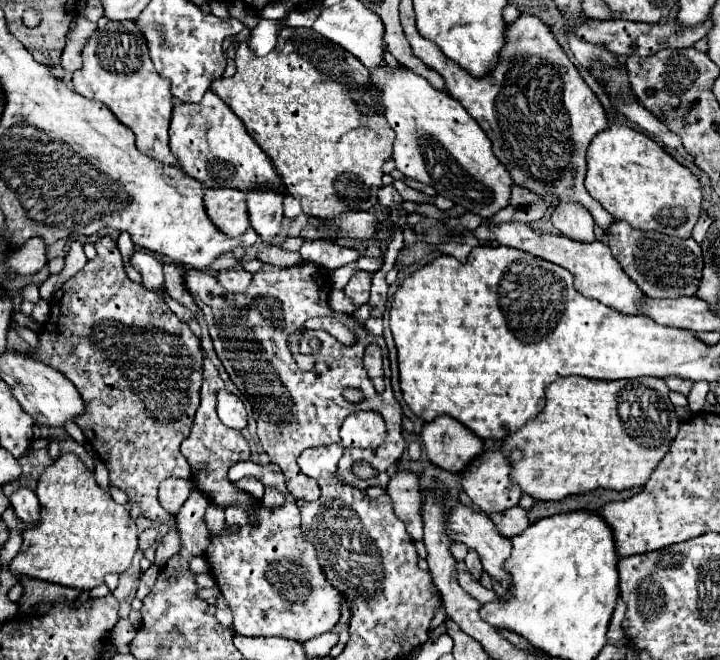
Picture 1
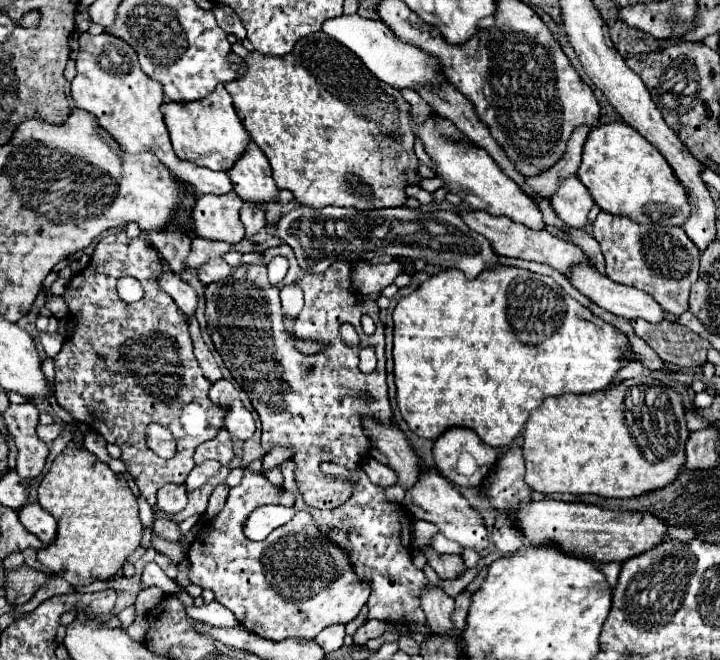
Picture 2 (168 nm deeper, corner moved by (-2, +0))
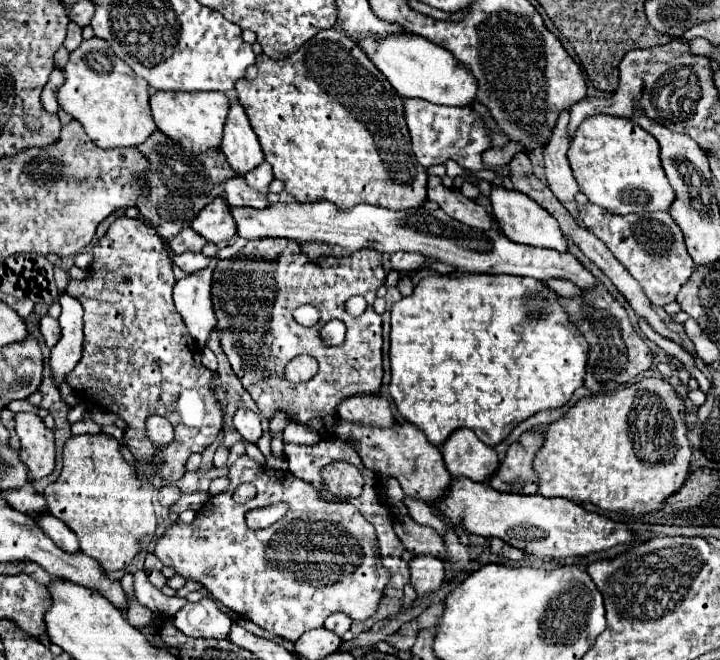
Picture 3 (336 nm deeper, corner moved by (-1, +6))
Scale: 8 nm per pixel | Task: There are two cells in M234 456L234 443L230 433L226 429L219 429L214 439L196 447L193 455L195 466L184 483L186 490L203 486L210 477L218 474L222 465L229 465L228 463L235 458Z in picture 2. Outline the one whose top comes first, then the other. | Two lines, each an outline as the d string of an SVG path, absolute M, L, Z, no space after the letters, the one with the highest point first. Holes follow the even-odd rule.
M221 428L214 439L205 441L205 443L196 447L193 459L196 465L212 459L218 461L221 465L229 465L228 463L235 458L234 456L234 443L230 433L226 429Z
M213 459L205 461L200 465L195 464L184 483L186 490L189 491L195 489L195 487L203 486L210 477L218 474L221 466L221 463L218 463L218 461L214 461Z

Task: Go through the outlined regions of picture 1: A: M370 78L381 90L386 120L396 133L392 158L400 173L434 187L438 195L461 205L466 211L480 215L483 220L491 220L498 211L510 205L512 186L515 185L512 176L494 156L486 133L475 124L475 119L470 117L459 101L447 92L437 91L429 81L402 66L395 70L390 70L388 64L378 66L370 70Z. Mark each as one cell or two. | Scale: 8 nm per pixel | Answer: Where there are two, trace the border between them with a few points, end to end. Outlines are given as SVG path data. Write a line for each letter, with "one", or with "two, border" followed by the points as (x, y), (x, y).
A: one

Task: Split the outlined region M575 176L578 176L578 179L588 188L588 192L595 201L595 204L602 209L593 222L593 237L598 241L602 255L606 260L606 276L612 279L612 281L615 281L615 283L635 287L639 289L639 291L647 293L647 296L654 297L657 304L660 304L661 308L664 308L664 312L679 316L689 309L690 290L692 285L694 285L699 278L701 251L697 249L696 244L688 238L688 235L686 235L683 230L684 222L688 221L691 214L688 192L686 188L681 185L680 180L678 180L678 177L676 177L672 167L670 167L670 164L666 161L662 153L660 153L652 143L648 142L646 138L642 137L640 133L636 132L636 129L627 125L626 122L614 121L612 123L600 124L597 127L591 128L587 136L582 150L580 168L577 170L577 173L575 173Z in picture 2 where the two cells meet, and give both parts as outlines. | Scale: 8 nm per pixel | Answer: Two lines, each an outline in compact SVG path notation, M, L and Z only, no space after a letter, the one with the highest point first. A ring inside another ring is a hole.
M614 121L591 128L582 150L580 168L575 173L590 196L605 213L628 217L639 225L657 224L683 228L691 214L688 192L662 153L626 122Z
M600 211L593 222L593 237L606 260L606 276L654 297L664 312L680 315L689 309L692 285L698 281L701 251L681 227L639 225L621 215Z

